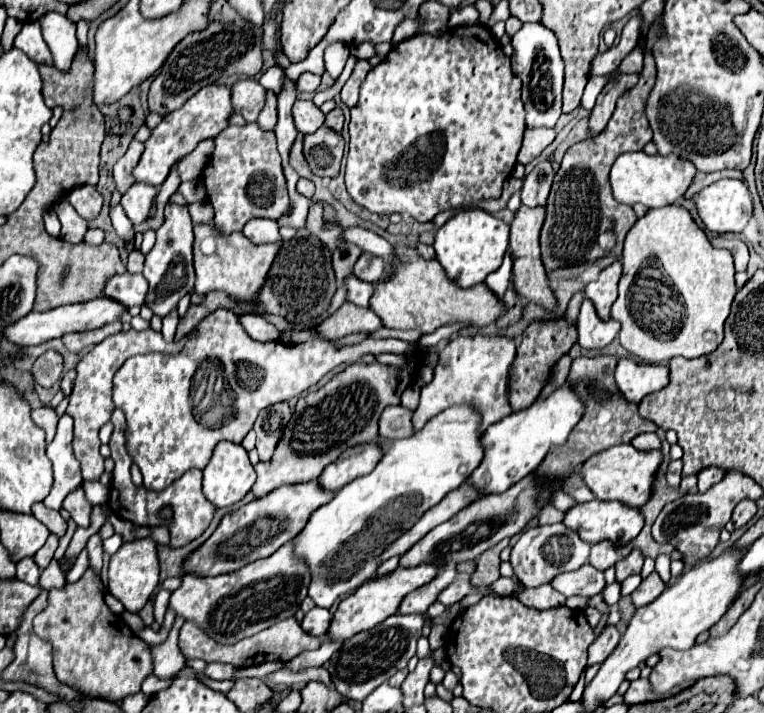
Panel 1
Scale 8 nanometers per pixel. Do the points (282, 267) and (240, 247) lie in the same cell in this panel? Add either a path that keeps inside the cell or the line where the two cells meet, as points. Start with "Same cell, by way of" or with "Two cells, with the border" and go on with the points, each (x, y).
Two cells, with the border (246, 300), (258, 295), (258, 291), (262, 288), (263, 280), (265, 280), (274, 262), (275, 254), (278, 252), (281, 242)

